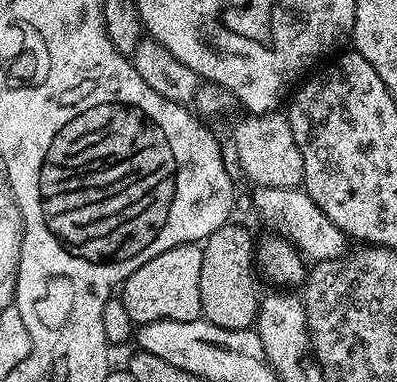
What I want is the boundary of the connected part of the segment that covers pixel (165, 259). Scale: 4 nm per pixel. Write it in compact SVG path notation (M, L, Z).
M184 243L159 257L151 257L147 265L139 265L131 277L127 277L119 288L123 309L131 316L134 325L151 321L195 321L202 318L199 297L199 269L203 269L203 253L195 243Z

